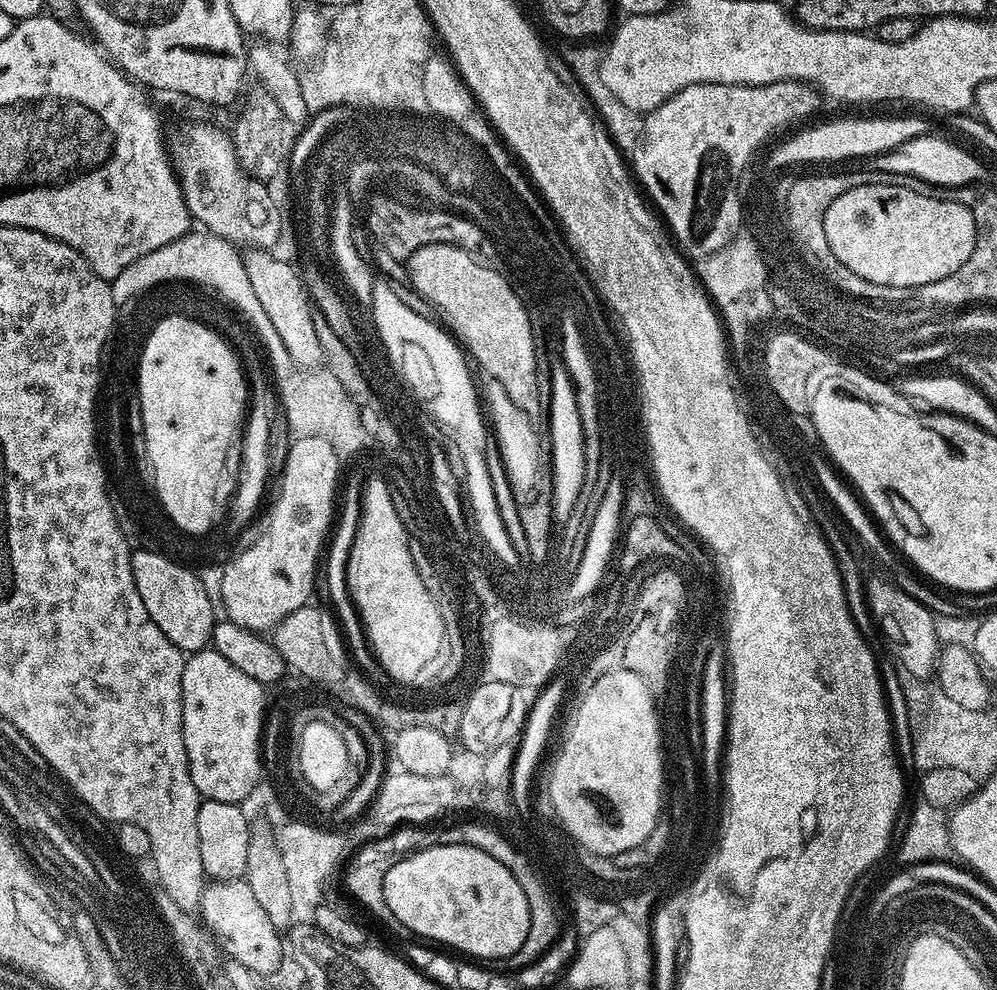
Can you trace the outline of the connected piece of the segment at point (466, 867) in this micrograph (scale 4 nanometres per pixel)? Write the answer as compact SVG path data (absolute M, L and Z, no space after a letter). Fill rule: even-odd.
M461 844L457 848L424 852L424 856L392 868L392 876L388 876L388 904L396 908L396 916L400 916L404 924L412 924L412 928L420 928L420 932L428 932L428 936L440 936L440 940L460 944L460 948L468 948L468 952L480 952L480 956L489 956L494 962L507 961L508 956L526 942L530 930L526 894L522 894L522 886L518 886L514 874L510 874L502 862L490 858L490 854Z

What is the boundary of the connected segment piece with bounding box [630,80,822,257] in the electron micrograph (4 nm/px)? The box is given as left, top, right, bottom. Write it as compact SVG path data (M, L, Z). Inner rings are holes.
M797 80L773 84L695 84L674 94L644 116L642 134L630 153L632 168L689 257L696 253L696 232L711 230L711 233L727 237L736 228L736 192L733 187L737 171L752 152L752 145L771 131L771 127L804 115L821 101L817 89ZM698 200L703 200L702 212L696 208Z

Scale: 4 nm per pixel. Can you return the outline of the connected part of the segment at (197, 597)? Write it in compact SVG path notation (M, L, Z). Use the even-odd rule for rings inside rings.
M136 550L132 552L132 573L138 586L138 594L142 594L142 602L146 606L146 614L154 618L154 626L174 642L185 654L203 652L211 645L212 631L218 623L218 612L212 609L213 597L202 586L202 582L193 580L192 576L167 560L161 560L158 553Z

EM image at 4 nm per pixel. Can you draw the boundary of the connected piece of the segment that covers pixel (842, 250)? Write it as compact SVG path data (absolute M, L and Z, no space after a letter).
M864 185L846 190L826 210L826 241L844 267L882 286L916 287L938 282L974 250L974 212L956 200L914 194L903 186Z

